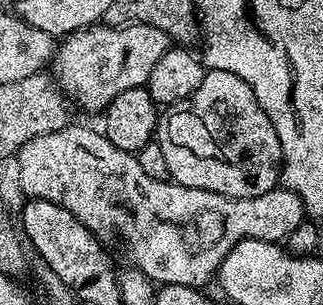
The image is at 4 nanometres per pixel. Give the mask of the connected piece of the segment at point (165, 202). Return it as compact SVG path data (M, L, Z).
M70 123L64 129L48 133L47 135L39 135L35 139L31 139L27 143L23 143L19 154L21 160L21 189L26 194L26 198L35 201L46 201L47 203L55 203L59 207L63 207L67 211L71 211L71 215L75 215L79 219L79 223L86 225L96 237L100 237L102 242L109 243L112 237L118 237L125 244L125 249L129 252L132 264L139 271L143 271L143 275L147 275L149 280L158 286L163 285L182 285L183 287L191 287L192 289L201 289L209 280L216 278L221 272L221 264L223 259L227 259L227 255L240 242L247 239L259 239L260 241L271 241L274 243L284 242L284 237L289 237L301 225L301 220L306 220L305 205L301 201L301 196L295 191L284 187L278 187L267 191L263 195L255 195L254 197L224 197L215 191L203 191L202 189L192 189L191 187L183 187L174 183L172 180L160 181L159 179L151 179L151 175L143 172L143 167L139 167L136 156L127 151L123 151L119 147L115 147L115 143L111 143L105 138L104 132L88 129L85 125L76 125Z

